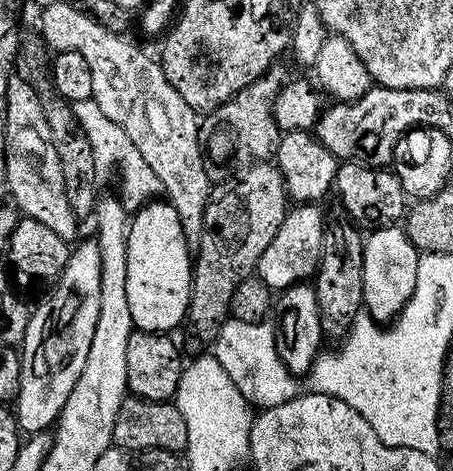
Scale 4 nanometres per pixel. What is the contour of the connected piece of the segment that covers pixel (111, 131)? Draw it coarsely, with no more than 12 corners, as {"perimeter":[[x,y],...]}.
{"perimeter":[[96,100],[73,104],[95,180],[120,172],[119,202],[138,212],[162,191],[129,136]]}

